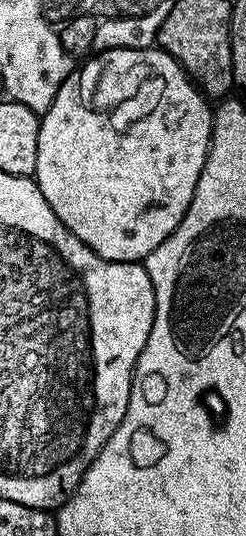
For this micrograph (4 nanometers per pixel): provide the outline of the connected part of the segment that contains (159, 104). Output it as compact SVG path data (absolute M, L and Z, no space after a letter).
M159 47L147 49L107 49L96 54L80 66L79 72L72 73L59 87L51 107L40 118L39 155L37 156L37 172L35 180L39 191L43 191L43 199L51 203L51 211L59 215L59 219L81 242L95 255L108 261L144 262L148 253L155 251L167 235L171 235L179 227L191 199L195 195L195 187L199 183L199 175L205 166L209 154L209 140L213 134L213 109L204 93L189 80L183 67L171 55L167 55Z

